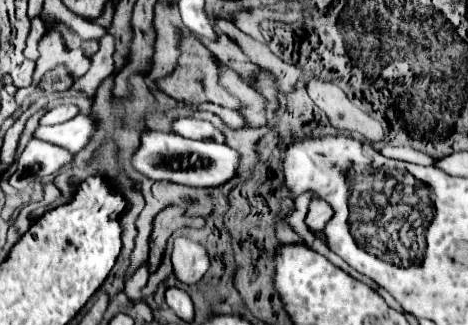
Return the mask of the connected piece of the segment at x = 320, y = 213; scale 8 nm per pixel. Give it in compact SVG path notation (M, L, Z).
M311 201L309 205L309 211L307 211L307 217L305 217L305 225L311 229L311 231L321 231L325 227L325 223L331 219L331 207L323 201Z

